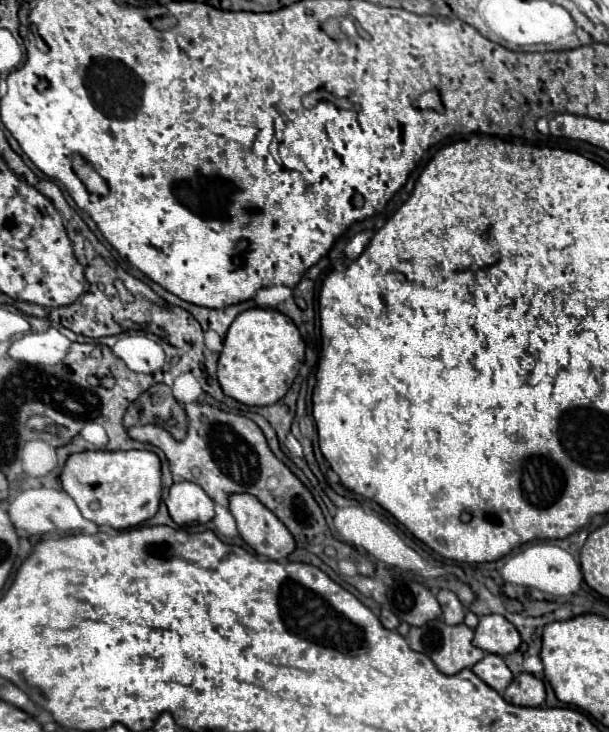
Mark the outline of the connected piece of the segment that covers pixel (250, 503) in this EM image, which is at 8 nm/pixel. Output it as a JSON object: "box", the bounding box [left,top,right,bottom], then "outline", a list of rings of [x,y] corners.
{"box":[229,494,295,560],"outline":[[[231,494],[229,512],[237,522],[241,538],[257,554],[267,556],[271,560],[281,560],[295,550],[295,540],[291,532],[255,496]]]}

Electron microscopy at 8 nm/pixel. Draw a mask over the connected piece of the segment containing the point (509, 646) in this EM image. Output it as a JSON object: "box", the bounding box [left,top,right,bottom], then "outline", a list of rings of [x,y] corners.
{"box":[473,614,521,656],"outline":[[[487,614],[479,618],[473,644],[485,652],[507,656],[521,644],[517,628],[501,614]]]}

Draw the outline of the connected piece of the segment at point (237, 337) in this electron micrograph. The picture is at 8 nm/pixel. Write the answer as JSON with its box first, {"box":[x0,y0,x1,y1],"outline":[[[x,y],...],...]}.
{"box":[217,308,305,406],"outline":[[[251,308],[241,312],[227,330],[217,364],[217,380],[223,392],[247,406],[269,406],[279,402],[299,374],[305,342],[293,320],[273,308]]]}

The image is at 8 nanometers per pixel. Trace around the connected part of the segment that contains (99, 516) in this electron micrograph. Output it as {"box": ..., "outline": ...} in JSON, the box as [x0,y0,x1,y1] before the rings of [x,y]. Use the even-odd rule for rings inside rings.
{"box":[59,450,161,530],"outline":[[[85,450],[71,454],[63,466],[63,472],[59,474],[61,488],[75,500],[81,514],[99,524],[99,526],[111,526],[115,530],[137,526],[151,516],[155,516],[159,502],[161,502],[161,460],[151,450]],[[91,502],[97,502],[99,508],[93,510]]]}

